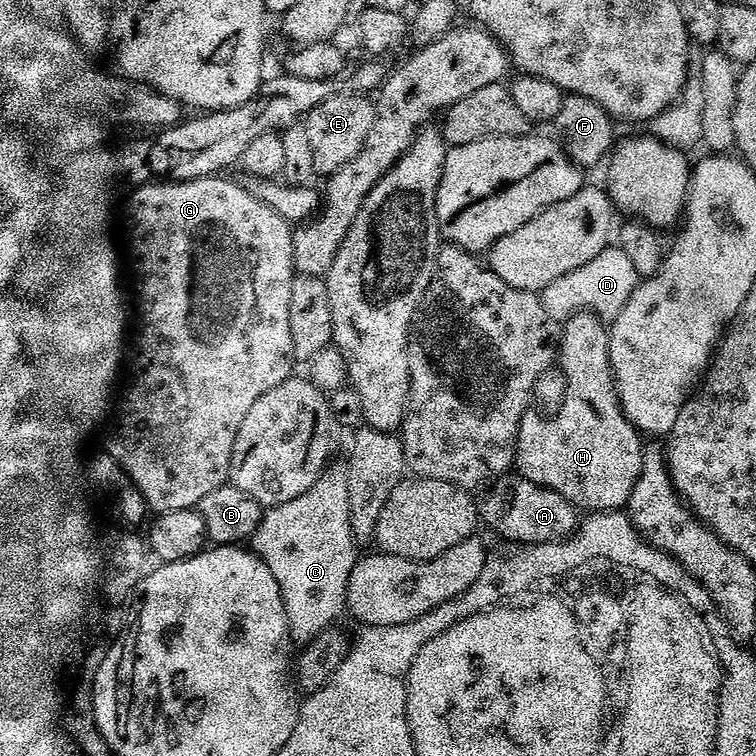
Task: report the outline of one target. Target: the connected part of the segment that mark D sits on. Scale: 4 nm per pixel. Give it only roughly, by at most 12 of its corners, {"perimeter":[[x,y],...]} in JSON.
{"perimeter":[[618,246],[542,293],[567,321],[614,322],[642,278]]}

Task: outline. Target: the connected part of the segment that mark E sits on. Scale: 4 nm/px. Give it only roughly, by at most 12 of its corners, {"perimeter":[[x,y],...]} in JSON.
{"perimeter":[[364,94],[332,96],[306,117],[321,177],[358,158],[374,127]]}

